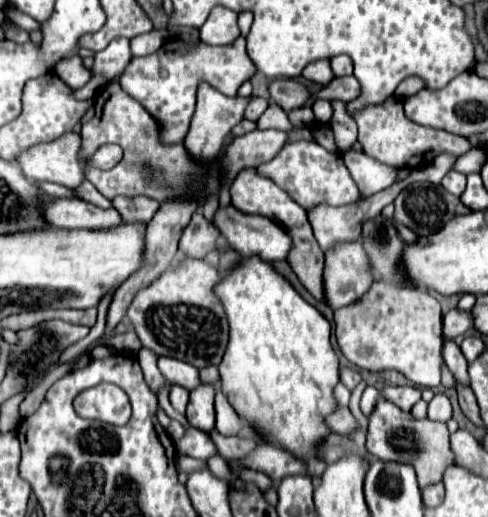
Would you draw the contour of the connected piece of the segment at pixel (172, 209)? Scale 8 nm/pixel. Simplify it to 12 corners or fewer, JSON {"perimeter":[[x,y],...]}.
{"perimeter":[[166,202],[146,230],[144,260],[114,294],[108,330],[134,292],[178,254],[178,240],[198,206]]}

